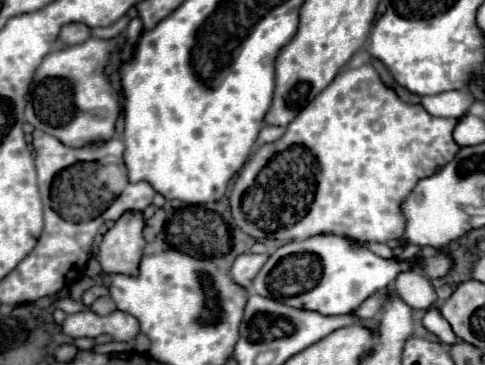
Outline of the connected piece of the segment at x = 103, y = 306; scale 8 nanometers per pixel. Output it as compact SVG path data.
M101 296L101 298L97 298L97 300L91 304L91 310L97 312L97 314L101 314L101 316L105 316L105 314L109 314L109 312L115 310L115 302L113 302L109 296Z

